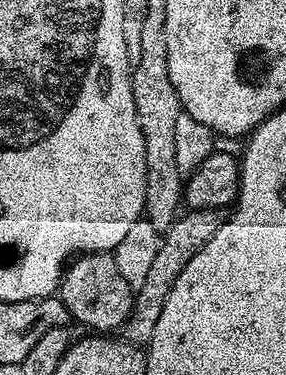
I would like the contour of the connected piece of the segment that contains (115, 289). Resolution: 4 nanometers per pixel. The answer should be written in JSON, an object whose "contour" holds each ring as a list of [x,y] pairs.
{"contour":[[[98,252],[80,255],[68,263],[61,275],[59,297],[69,310],[74,323],[82,322],[90,326],[93,332],[109,332],[112,326],[124,327],[129,313],[133,311],[134,287],[123,280],[119,267],[115,264],[112,253]]]}

